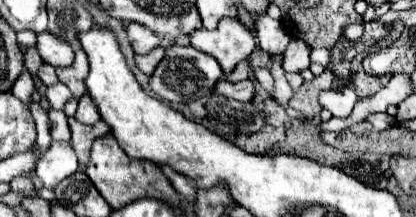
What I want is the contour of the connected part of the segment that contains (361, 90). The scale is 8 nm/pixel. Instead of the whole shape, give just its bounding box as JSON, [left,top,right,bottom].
[334,56,392,98]

